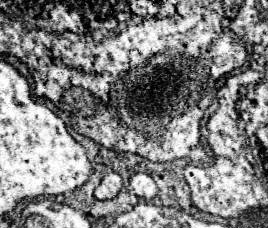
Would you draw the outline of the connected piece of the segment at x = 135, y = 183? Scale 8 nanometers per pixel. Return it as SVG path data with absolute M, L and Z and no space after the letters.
M144 172L134 174L134 176L130 178L128 188L130 188L130 192L134 192L134 194L136 194L138 198L142 198L142 200L152 200L152 198L156 196L156 192L158 192L152 176L150 176L150 174L144 174Z

